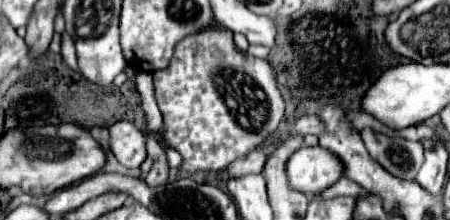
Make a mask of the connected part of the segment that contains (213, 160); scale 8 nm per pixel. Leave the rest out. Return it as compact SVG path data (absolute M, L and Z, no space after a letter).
M222 24L208 26L206 30L182 38L174 48L170 64L164 70L152 72L152 78L156 102L164 116L164 142L182 154L182 168L186 172L224 170L236 158L258 148L268 134L278 128L284 116L284 100L276 88L276 78L270 64L262 58L240 52L232 40L232 30L224 28Z

